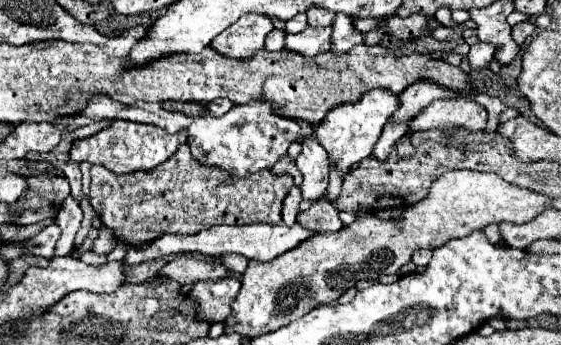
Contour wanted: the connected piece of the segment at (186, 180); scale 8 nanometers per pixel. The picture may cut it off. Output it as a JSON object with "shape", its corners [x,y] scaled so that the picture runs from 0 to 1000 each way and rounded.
{"shape":[[[319,420],[319,438],[276,496],[244,496],[241,507],[198,507],[187,484],[162,478],[162,594],[180,617],[180,641],[201,681],[234,716],[248,716],[255,704],[269,704],[294,675],[312,681],[344,681],[383,652],[444,652],[444,646],[501,646],[501,600],[504,577],[522,542],[519,507],[487,507],[483,496],[462,496],[462,507],[447,507],[447,519],[412,519],[398,507],[398,496],[383,484],[362,484],[348,472],[337,420]]]}

